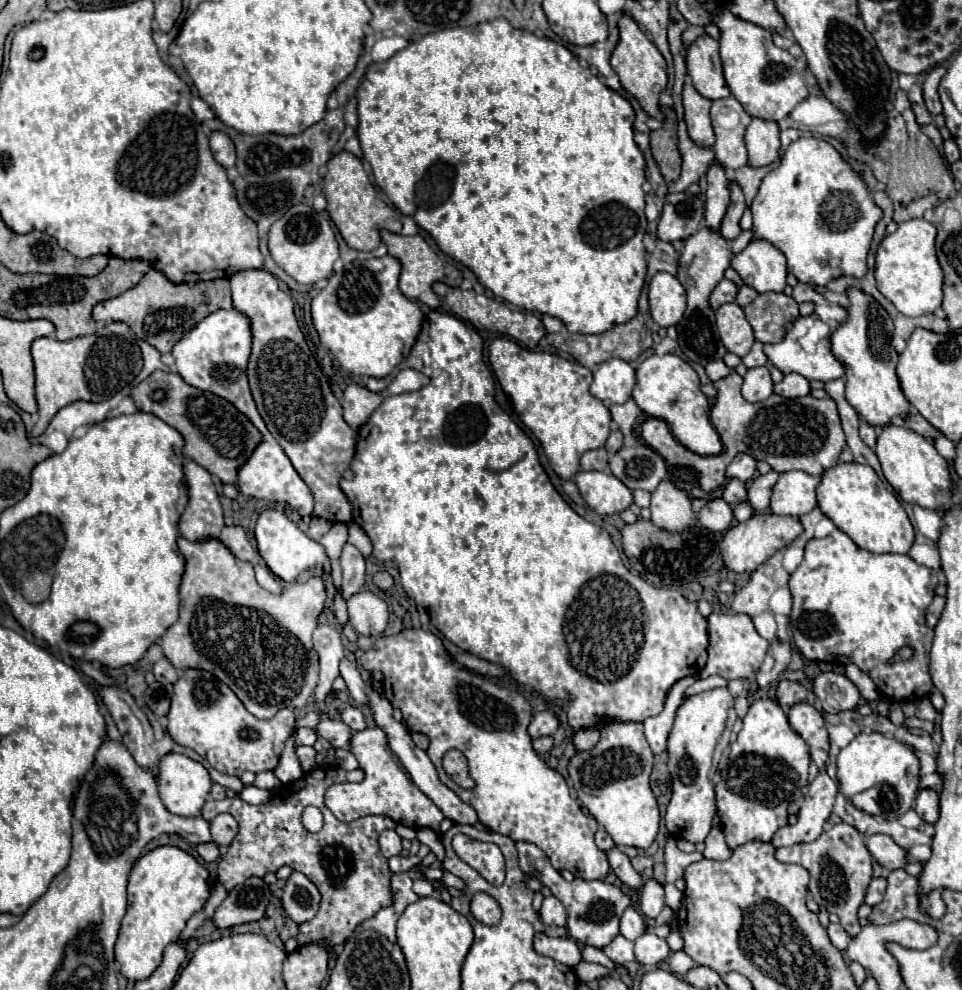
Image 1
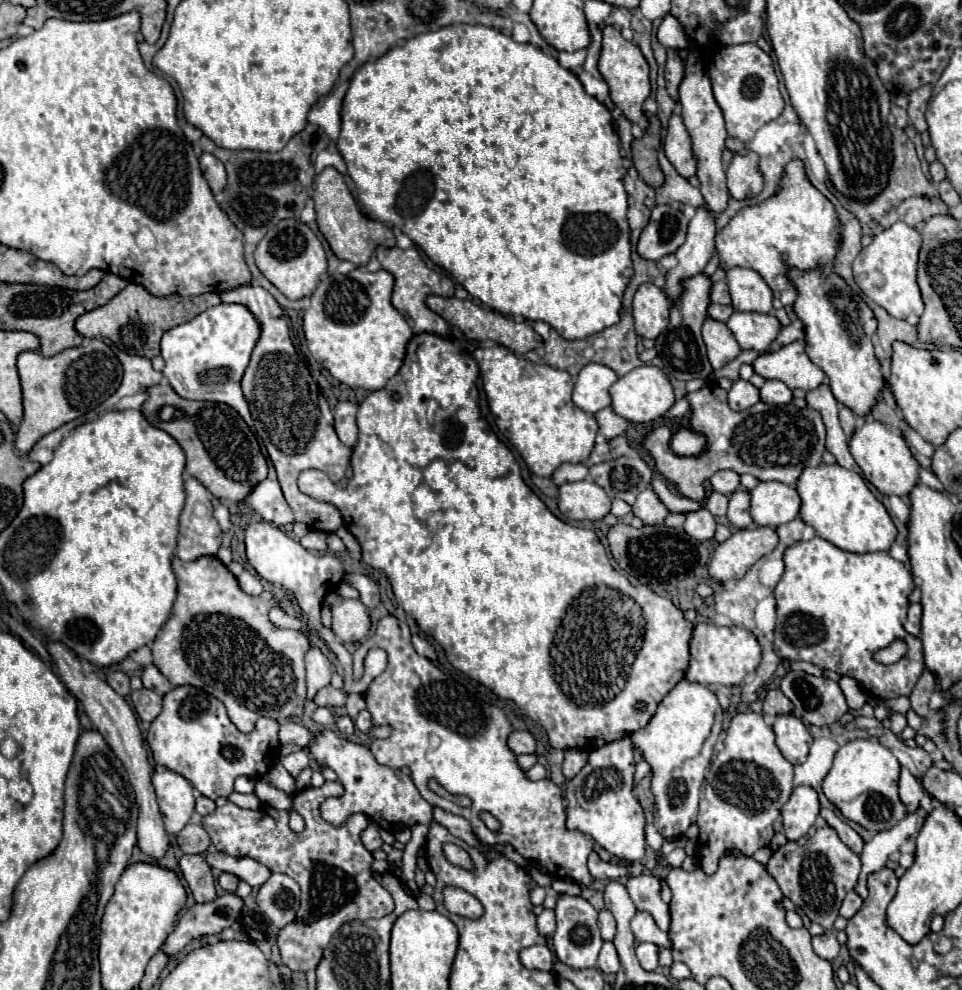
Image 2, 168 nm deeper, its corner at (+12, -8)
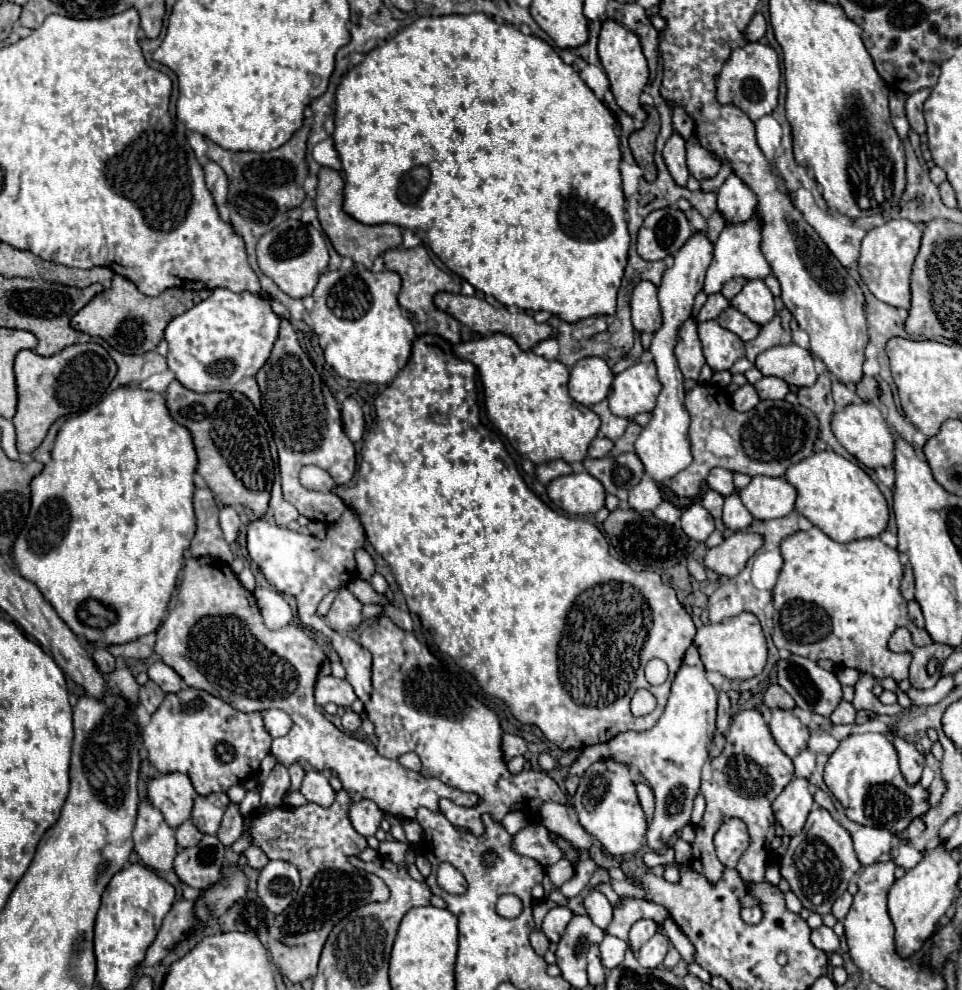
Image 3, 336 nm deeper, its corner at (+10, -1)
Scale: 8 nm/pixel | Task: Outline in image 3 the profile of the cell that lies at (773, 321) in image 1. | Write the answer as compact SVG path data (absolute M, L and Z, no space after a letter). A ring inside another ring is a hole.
M727 308L721 316L719 316L719 324L727 330L731 330L733 334L737 334L743 342L749 342L753 340L757 334L759 334L759 324L753 324L745 314L741 314L739 310L735 308Z

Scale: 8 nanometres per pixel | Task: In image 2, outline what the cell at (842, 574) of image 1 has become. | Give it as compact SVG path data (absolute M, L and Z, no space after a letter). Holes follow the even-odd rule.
M815 535L811 541L799 541L791 545L785 555L785 573L775 587L777 599L777 627L775 627L775 651L789 661L809 661L821 669L835 671L839 675L853 677L875 699L891 699L911 695L915 683L923 673L921 639L909 635L903 629L909 595L915 589L909 569L895 561L889 553L847 553L827 539ZM895 639L907 643L907 655L895 665L881 665L873 659L875 651L889 647Z

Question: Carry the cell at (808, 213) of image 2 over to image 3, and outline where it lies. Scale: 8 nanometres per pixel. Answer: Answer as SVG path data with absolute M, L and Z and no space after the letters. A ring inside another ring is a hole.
M757 218L749 220L749 224L729 224L725 226L725 230L719 234L717 242L713 244L713 260L711 266L707 270L707 278L705 278L705 286L703 292L709 294L717 294L721 292L723 284L729 282L731 278L765 278L771 268L767 264L767 260L761 254L761 222Z

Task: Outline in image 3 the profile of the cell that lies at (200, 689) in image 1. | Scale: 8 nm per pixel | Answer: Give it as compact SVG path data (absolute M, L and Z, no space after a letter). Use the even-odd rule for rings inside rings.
M185 686L181 692L167 694L141 732L149 762L161 772L181 772L191 778L197 794L227 792L247 776L259 772L261 760L271 750L271 736L265 732L259 712L239 712L221 698Z

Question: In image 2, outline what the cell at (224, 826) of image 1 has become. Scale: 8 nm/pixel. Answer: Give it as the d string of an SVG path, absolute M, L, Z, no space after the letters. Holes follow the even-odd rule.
M191 823L179 831L177 843L183 853L203 853L211 847L211 837L201 825Z

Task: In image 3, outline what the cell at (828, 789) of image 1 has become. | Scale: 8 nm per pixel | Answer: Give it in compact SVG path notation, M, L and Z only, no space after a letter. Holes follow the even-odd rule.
M793 778L771 804L777 822L787 832L793 834L801 832L811 806L813 806L813 792L805 778Z

